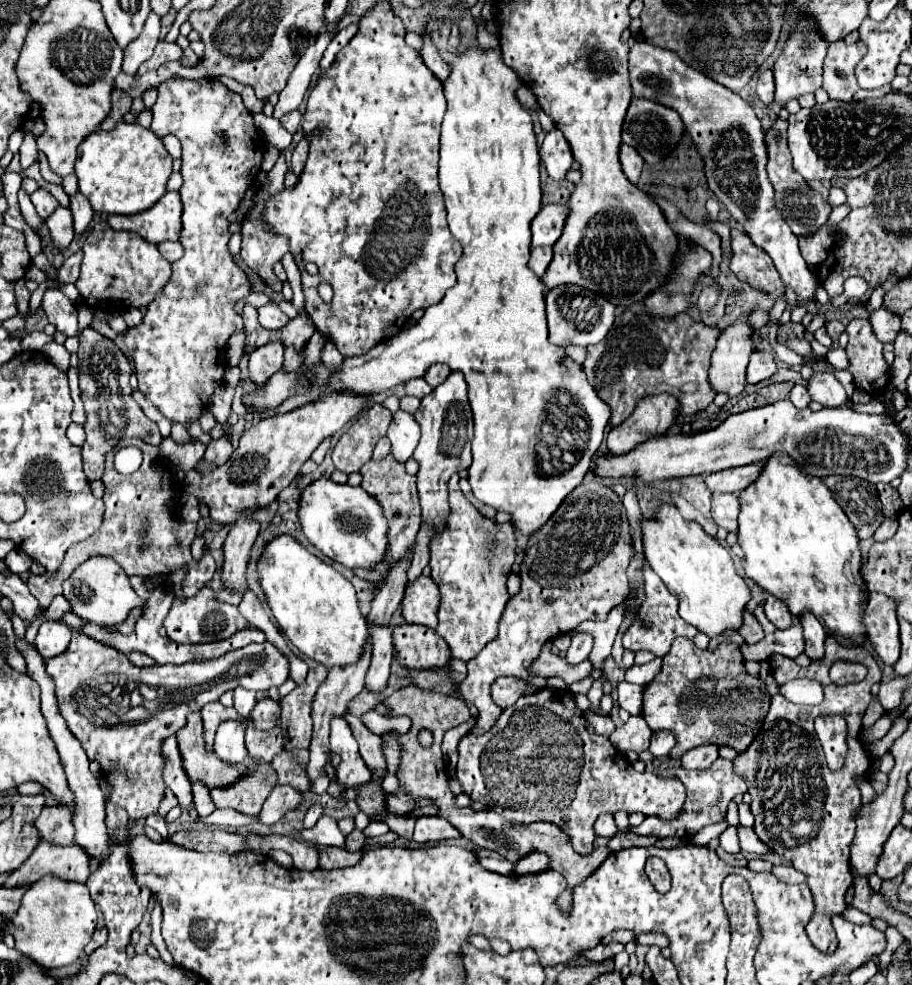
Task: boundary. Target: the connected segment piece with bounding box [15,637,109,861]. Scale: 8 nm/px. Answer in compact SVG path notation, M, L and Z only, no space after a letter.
M15 637L15 647L25 657L27 675L33 677L41 687L41 713L43 713L43 717L47 721L49 735L51 735L53 743L57 745L57 753L61 757L69 787L71 787L71 791L75 795L75 801L77 801L75 817L73 817L75 843L81 845L93 859L103 861L105 851L109 849L109 835L107 835L107 827L105 827L105 795L97 785L97 777L89 771L89 759L87 759L85 751L81 749L81 743L73 737L73 733L69 733L69 727L65 725L65 719L61 717L61 711L57 709L57 697L53 693L53 677L49 677L49 673L45 673L45 659L37 653L35 645L29 643L25 637Z

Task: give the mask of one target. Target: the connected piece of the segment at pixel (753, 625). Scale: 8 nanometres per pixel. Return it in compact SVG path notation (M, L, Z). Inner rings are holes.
M745 609L745 613L743 613L743 623L741 623L739 633L741 633L741 637L745 639L745 643L757 643L757 641L761 641L761 639L765 637L761 625L757 623L757 619L755 619L747 609Z

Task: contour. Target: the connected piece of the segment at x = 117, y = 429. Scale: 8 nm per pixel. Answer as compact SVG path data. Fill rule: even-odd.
M87 327L79 335L77 355L79 355L81 399L87 411L87 421L83 425L87 433L87 439L83 443L83 465L85 465L87 479L97 481L103 477L103 471L105 471L105 453L113 451L123 439L139 437L139 439L145 439L145 443L159 445L163 437L157 425L133 401L131 387L129 387L131 365L127 357L123 355L123 351L111 339Z

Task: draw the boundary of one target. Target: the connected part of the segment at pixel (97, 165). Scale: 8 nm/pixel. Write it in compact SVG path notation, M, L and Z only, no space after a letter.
M119 121L111 131L95 131L79 145L79 157L75 163L75 175L79 179L79 191L91 201L93 209L99 213L117 213L117 215L133 215L153 207L161 195L165 195L167 181L173 173L171 155L165 151L161 139L151 131L137 123Z

